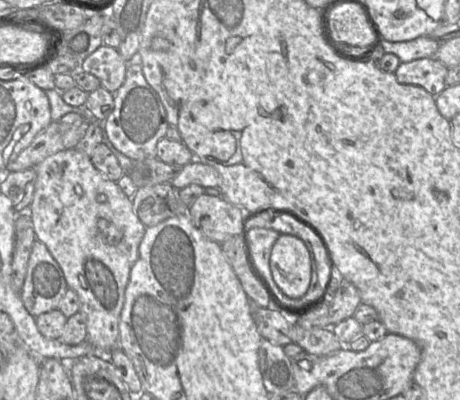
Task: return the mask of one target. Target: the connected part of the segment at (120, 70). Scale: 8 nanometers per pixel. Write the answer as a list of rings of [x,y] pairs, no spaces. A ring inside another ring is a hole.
[[[101,45],[85,58],[81,69],[96,76],[102,87],[115,93],[125,81],[127,61],[117,49]]]

